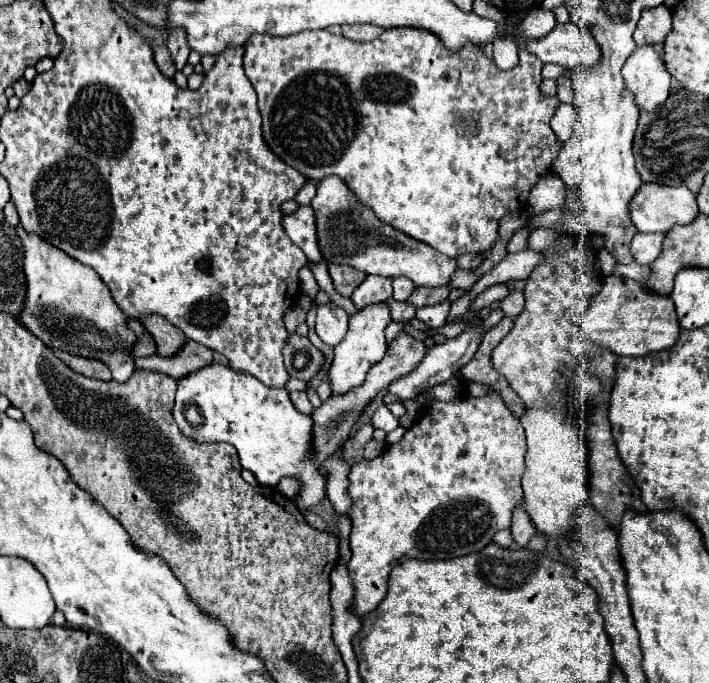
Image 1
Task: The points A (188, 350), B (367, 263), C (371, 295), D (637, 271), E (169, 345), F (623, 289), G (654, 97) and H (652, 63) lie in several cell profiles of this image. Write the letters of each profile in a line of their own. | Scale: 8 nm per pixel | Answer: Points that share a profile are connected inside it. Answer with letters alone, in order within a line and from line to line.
A
B
C
D
E
F
G H

